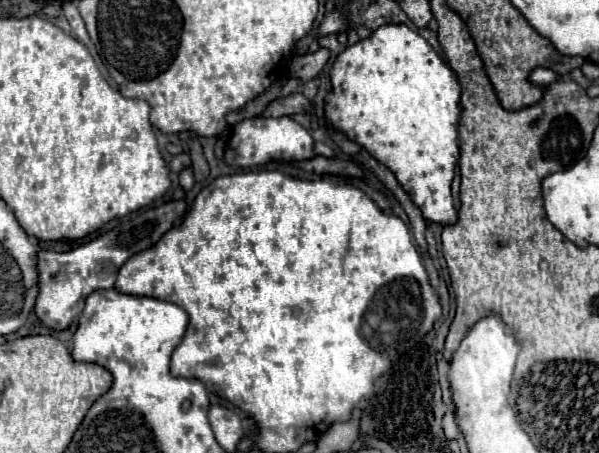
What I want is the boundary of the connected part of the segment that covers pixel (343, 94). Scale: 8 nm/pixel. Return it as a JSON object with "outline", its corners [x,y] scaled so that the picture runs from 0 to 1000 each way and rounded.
{"outline":[[[644,53],[621,79],[581,102],[564,119],[551,155],[554,199],[541,216],[541,256],[548,278],[574,291],[584,309],[608,322],[631,358],[648,366],[674,424],[718,490],[758,494],[751,406],[765,358],[765,265],[768,265],[768,181],[758,155],[725,106],[678,53]]]}

